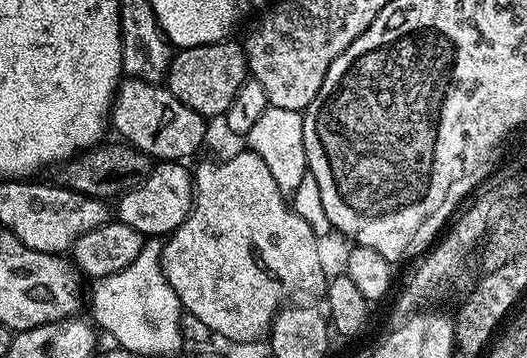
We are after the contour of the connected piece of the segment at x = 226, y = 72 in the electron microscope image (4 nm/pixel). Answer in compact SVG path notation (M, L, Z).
M232 41L197 45L176 50L171 56L171 64L165 76L165 86L189 109L198 115L226 116L233 97L237 97L237 89L249 78L247 70L247 53L242 46Z

